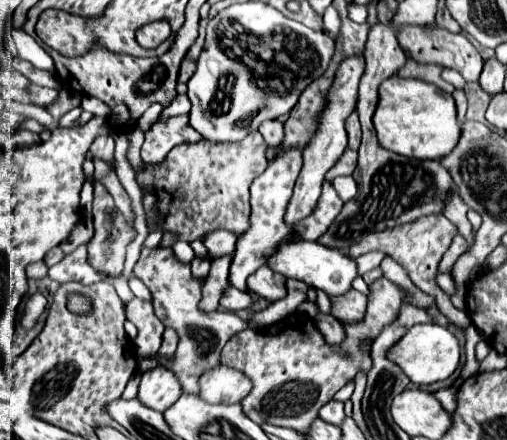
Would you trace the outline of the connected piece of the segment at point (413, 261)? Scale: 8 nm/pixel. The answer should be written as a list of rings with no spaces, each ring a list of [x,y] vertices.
[[[426,215],[426,217],[420,217],[412,223],[406,223],[406,225],[400,225],[400,227],[394,227],[394,229],[386,229],[386,231],[380,231],[380,233],[372,233],[368,235],[364,241],[356,243],[350,247],[350,257],[356,259],[364,253],[370,253],[370,251],[384,251],[388,253],[394,261],[398,261],[408,277],[412,279],[412,283],[416,287],[420,287],[422,291],[428,291],[430,295],[436,295],[436,305],[438,309],[458,327],[466,329],[470,325],[470,317],[468,317],[468,311],[460,311],[456,309],[452,303],[450,303],[450,297],[434,283],[434,277],[436,277],[436,271],[438,271],[438,263],[446,251],[446,247],[452,243],[454,235],[458,233],[456,225],[450,223],[444,215]]]

